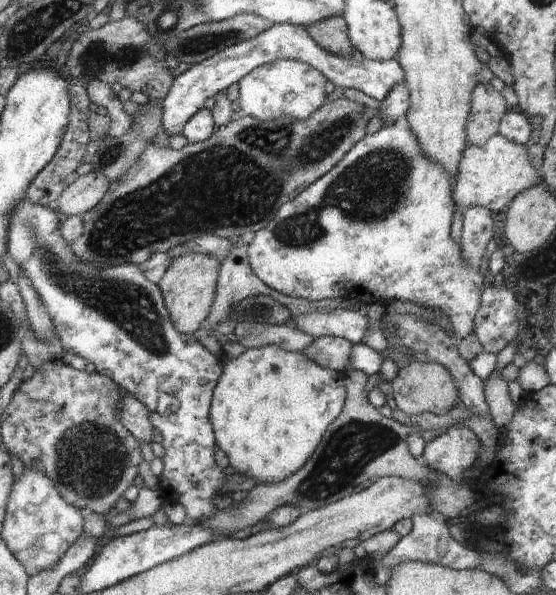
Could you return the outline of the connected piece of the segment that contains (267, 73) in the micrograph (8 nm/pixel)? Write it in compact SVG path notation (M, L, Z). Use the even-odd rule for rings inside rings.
M279 59L255 67L253 72L244 76L238 84L240 108L247 117L262 121L272 121L283 117L306 121L320 110L327 101L325 84L328 78L313 65L295 59Z

